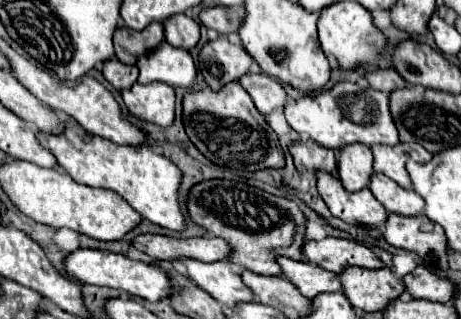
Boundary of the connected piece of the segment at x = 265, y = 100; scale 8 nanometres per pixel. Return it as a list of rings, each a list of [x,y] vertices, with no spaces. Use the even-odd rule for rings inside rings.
[[[263,73],[243,75],[243,79],[239,79],[239,85],[245,87],[245,91],[251,95],[255,107],[261,113],[269,113],[287,103],[285,89],[281,87],[279,81],[275,81],[269,75],[263,75]]]

